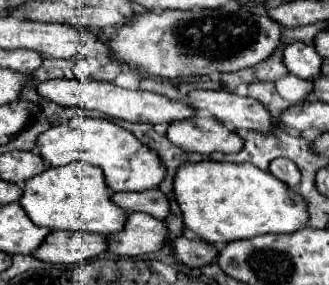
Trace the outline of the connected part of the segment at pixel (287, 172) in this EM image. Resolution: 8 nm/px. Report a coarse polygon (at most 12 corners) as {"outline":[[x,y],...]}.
{"outline":[[288,158],[270,162],[270,172],[290,188],[300,184],[300,170]]}

